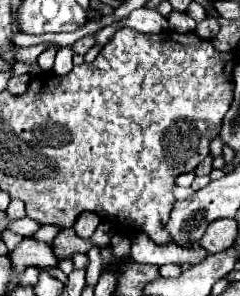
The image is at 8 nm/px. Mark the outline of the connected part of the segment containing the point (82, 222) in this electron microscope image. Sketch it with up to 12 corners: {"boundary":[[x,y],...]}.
{"boundary":[[97,214],[79,216],[79,238],[89,240],[99,226]]}

